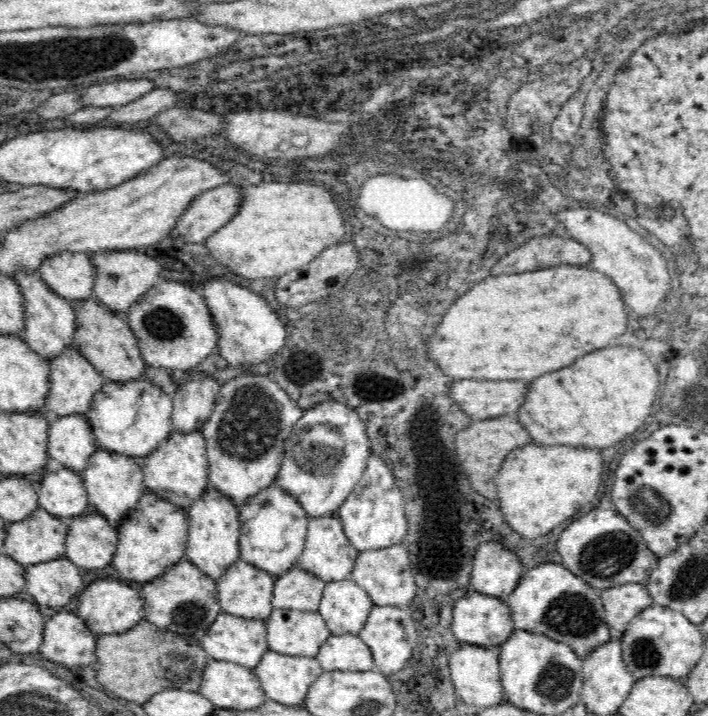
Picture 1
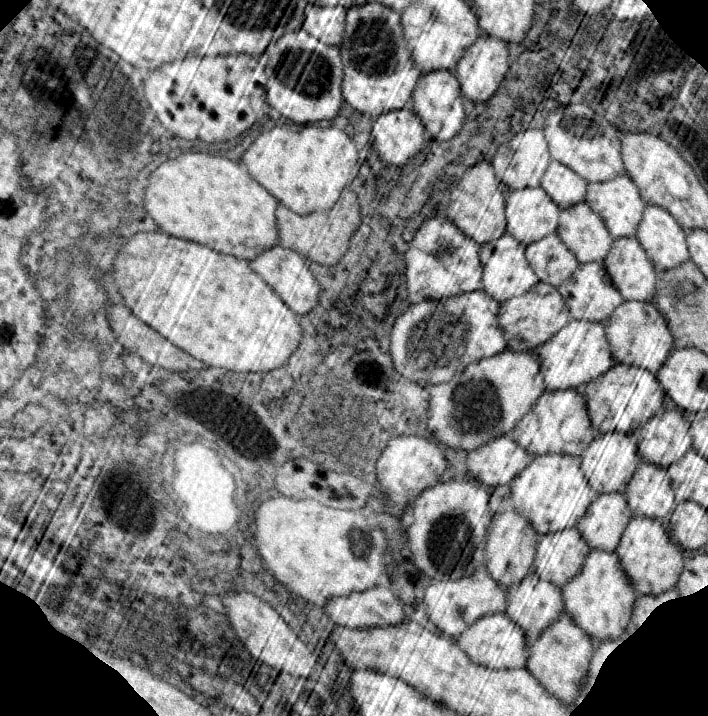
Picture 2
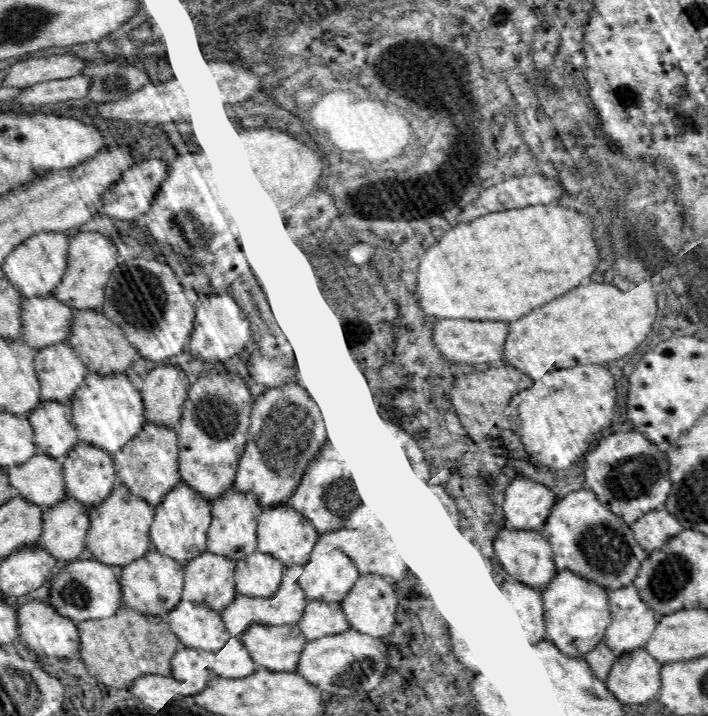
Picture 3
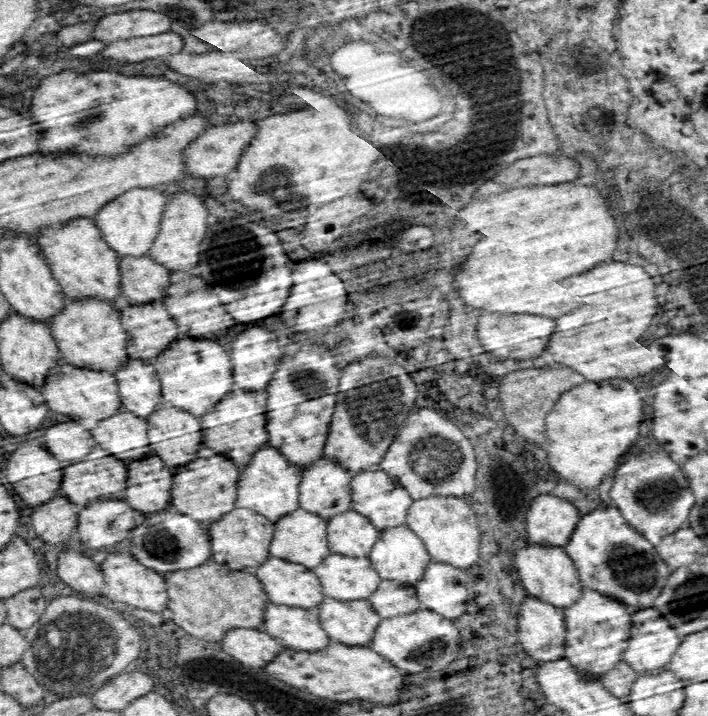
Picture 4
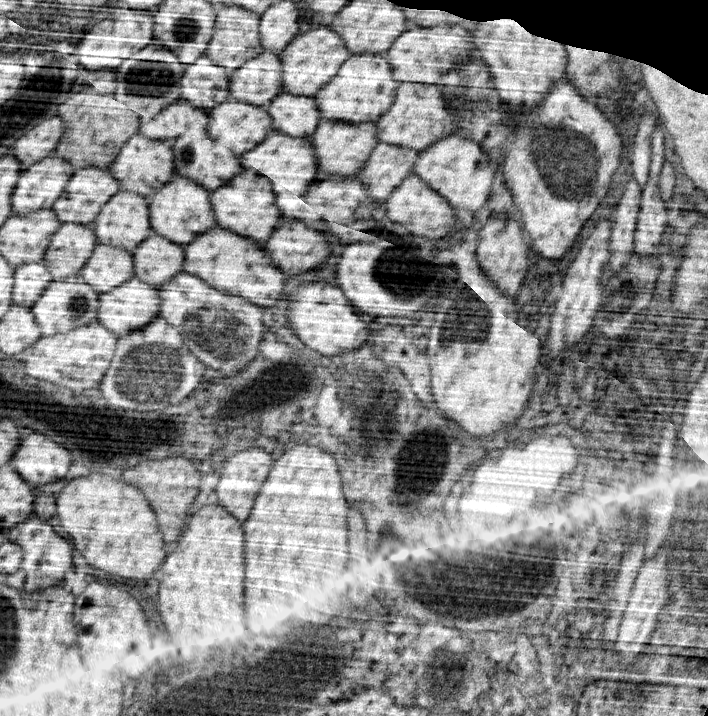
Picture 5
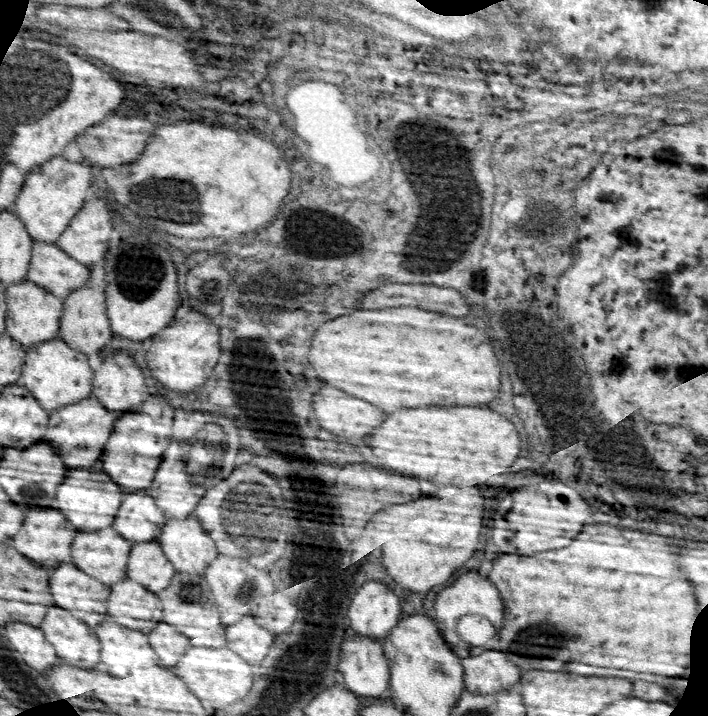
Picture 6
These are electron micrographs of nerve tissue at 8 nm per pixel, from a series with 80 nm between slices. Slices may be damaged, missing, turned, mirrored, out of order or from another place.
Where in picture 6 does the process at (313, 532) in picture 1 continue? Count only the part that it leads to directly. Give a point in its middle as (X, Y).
(190, 551)

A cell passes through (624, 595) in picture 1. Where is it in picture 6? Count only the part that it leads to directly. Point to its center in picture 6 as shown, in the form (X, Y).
(493, 672)

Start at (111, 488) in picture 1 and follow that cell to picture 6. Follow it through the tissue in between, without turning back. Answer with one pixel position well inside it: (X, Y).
(18, 420)

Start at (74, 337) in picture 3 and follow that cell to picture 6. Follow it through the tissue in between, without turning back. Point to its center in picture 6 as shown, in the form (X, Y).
(84, 326)

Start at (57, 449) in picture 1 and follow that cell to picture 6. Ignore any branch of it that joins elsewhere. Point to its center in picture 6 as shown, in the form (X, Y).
(3, 362)

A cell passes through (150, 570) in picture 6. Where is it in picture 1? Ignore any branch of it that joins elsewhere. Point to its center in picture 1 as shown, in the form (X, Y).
(298, 591)

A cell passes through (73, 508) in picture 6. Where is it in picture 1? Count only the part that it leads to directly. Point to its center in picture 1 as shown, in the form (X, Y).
(214, 539)

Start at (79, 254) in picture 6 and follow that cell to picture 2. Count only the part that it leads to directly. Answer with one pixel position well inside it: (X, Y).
(452, 606)

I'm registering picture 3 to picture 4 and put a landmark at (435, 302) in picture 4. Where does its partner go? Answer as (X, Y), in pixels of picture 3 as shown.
(383, 315)

